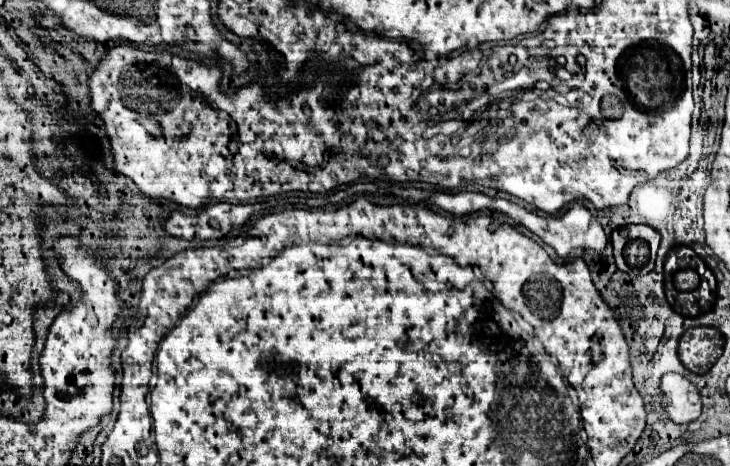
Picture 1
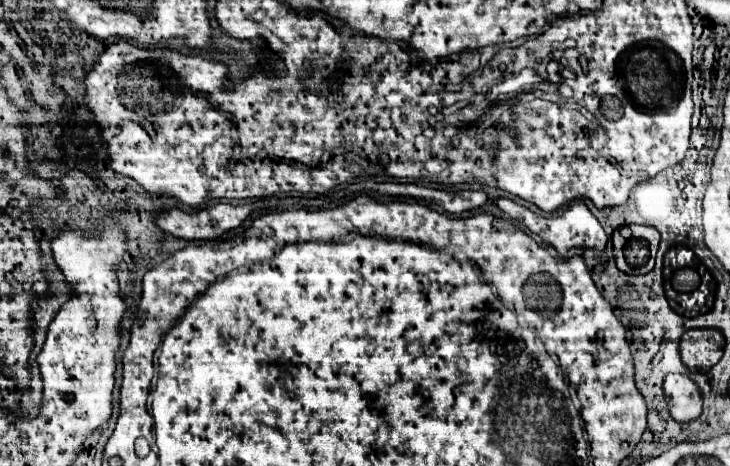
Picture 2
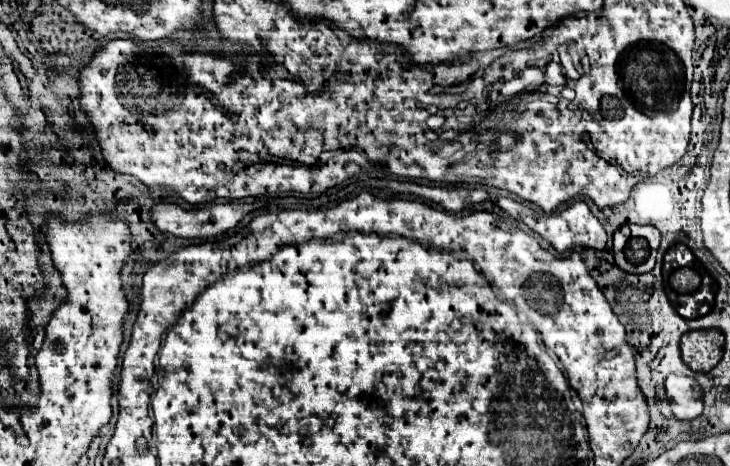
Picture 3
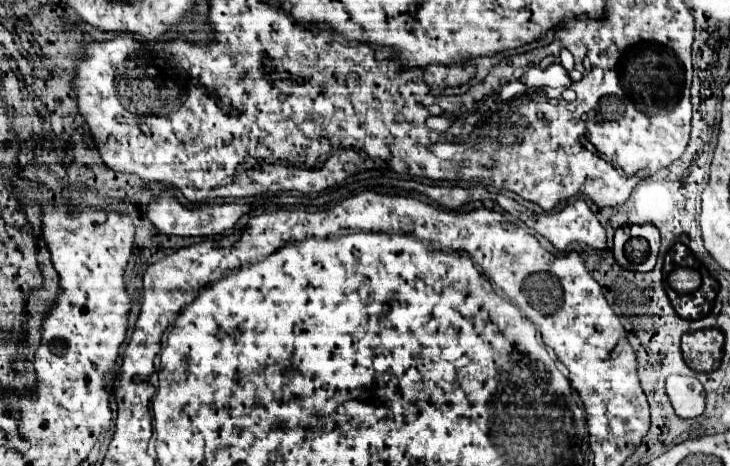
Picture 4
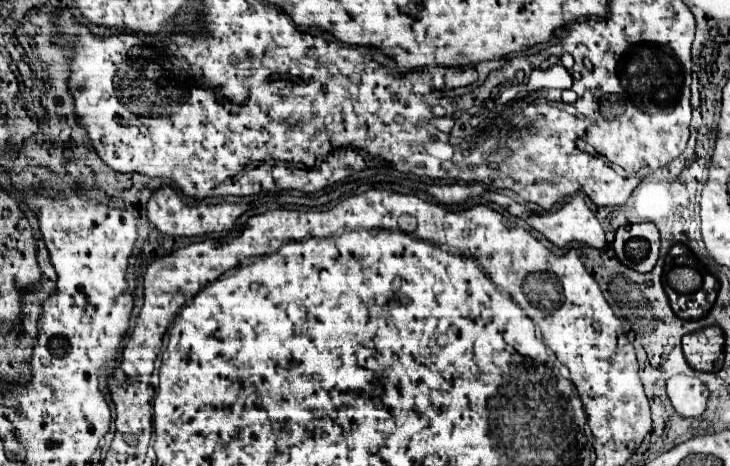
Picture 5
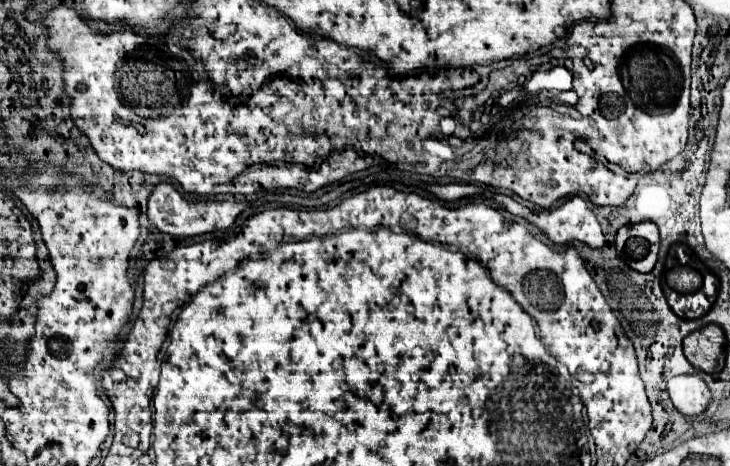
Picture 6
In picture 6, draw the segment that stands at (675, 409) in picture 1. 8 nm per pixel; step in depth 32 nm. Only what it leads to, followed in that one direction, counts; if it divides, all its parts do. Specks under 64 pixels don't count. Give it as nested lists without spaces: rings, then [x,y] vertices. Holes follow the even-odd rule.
[[[682,374],[670,378],[668,394],[674,408],[684,416],[700,416],[712,398],[710,388],[696,374]]]

